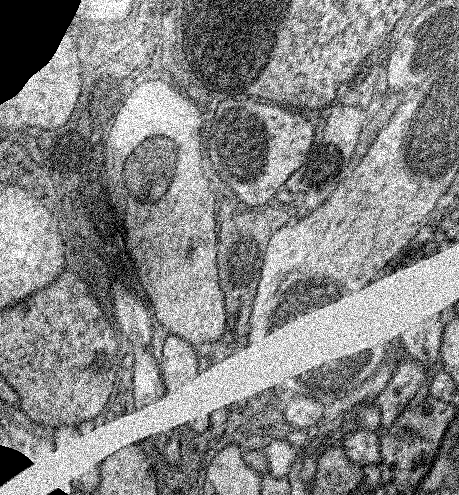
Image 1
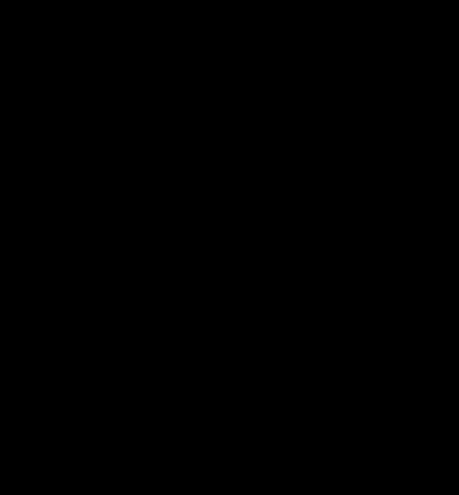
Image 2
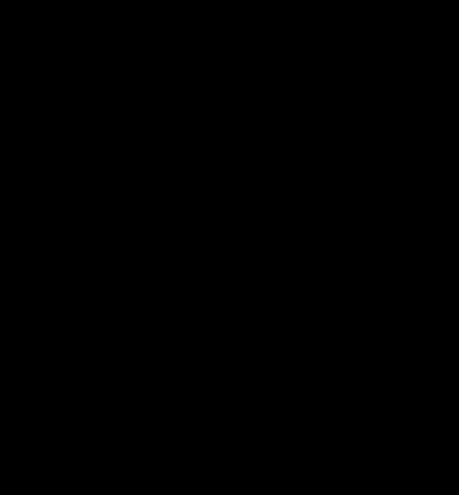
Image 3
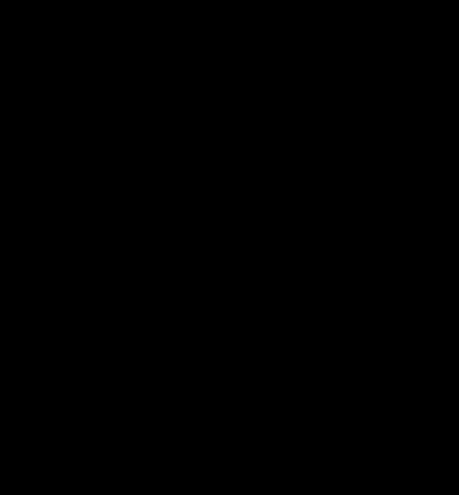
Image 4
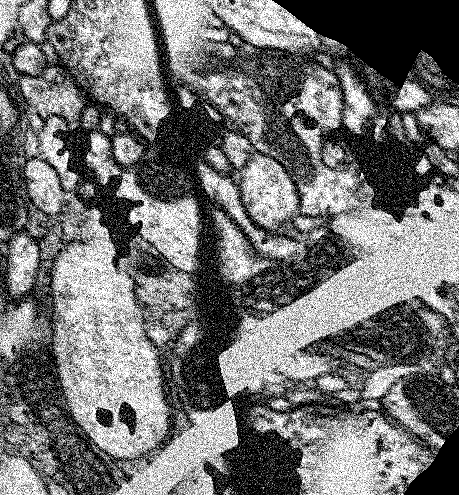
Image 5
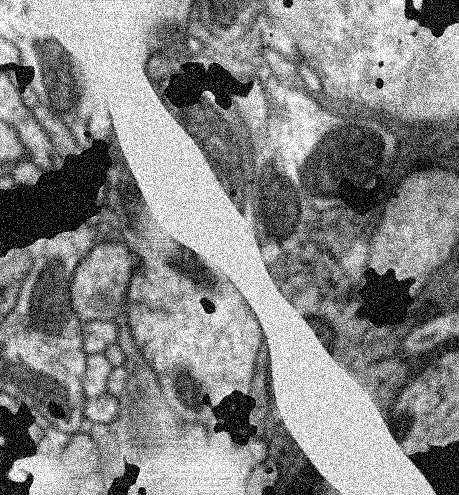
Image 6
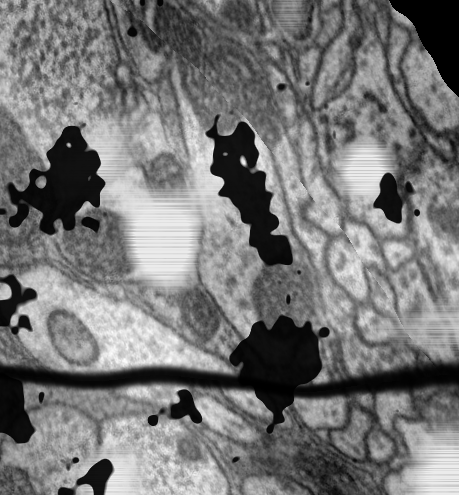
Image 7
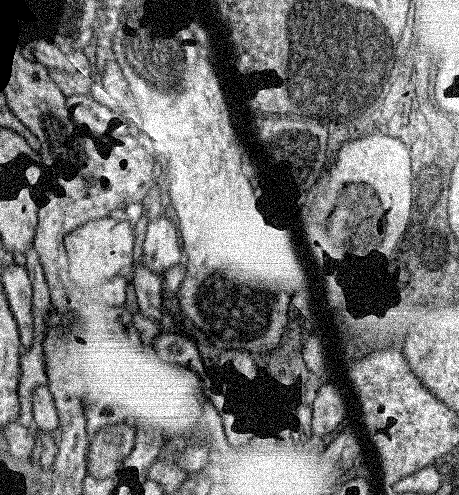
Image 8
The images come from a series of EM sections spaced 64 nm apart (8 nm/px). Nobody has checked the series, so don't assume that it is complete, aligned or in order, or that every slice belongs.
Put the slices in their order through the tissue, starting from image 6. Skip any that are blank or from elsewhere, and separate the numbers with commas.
6, 5, 7, 1, 8

